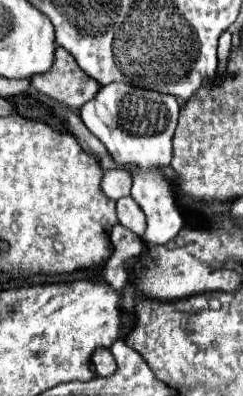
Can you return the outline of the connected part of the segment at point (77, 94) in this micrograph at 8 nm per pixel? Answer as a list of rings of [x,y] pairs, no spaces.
[[[56,47],[52,69],[42,75],[34,75],[30,85],[34,91],[60,101],[70,109],[80,109],[100,89],[94,79],[86,77],[86,73],[78,69],[74,57],[70,57],[70,53],[66,53],[62,47]]]

